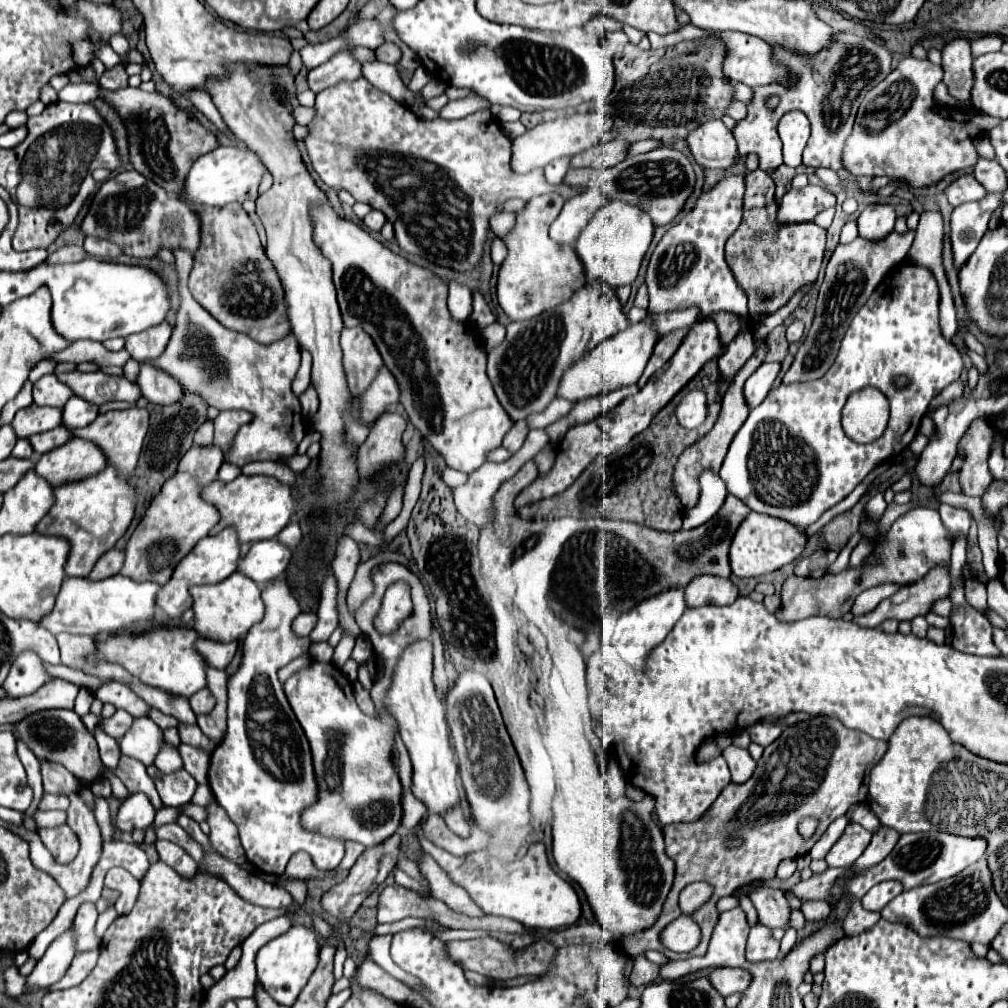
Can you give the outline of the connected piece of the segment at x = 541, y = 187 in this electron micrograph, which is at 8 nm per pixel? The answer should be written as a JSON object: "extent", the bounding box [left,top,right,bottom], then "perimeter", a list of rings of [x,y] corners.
{"extent":[305,78,579,270],"perimeter":[[[365,78],[321,90],[315,108],[317,114],[309,124],[311,134],[305,138],[305,146],[319,178],[335,190],[351,192],[357,202],[381,210],[393,224],[401,250],[407,254],[437,258],[437,264],[453,270],[471,270],[479,262],[489,230],[489,216],[497,214],[497,204],[509,198],[531,200],[541,194],[559,194],[569,200],[579,192],[579,188],[569,184],[549,184],[541,170],[525,176],[513,172],[511,140],[503,134],[501,124],[487,108],[461,120],[423,120],[405,104],[399,104],[389,94],[377,90]]]}

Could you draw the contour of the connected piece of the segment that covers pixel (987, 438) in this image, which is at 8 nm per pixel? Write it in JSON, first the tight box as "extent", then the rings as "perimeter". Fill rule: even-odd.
{"extent":[959,420,995,496],"perimeter":[[[975,420],[969,428],[969,434],[961,438],[961,448],[965,448],[965,462],[959,472],[963,494],[981,496],[987,486],[993,482],[993,476],[987,470],[987,458],[993,450],[995,436],[987,420]]]}

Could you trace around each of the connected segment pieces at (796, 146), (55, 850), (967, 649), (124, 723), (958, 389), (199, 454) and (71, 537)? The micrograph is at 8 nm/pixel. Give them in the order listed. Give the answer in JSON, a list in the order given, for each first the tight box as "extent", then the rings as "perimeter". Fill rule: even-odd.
[{"extent":[779,110,809,166],"perimeter":[[[791,110],[779,122],[779,136],[783,140],[783,158],[787,166],[801,164],[801,152],[809,140],[809,120],[803,112]]]},{"extent":[39,824,79,864],"perimeter":[[[67,824],[57,828],[41,828],[39,836],[59,864],[69,864],[79,852],[79,838]]]},{"extent":[948,533,1001,656],"perimeter":[[[958,533],[951,550],[951,592],[949,592],[950,595],[948,597],[954,605],[953,614],[950,617],[950,625],[953,630],[951,646],[955,650],[959,650],[959,652],[965,652],[965,654],[975,654],[975,656],[1001,656],[1001,652],[993,644],[993,634],[991,634],[993,632],[993,626],[991,626],[991,622],[983,614],[979,614],[965,599],[961,568],[963,568],[966,560],[966,537]]]},{"extent":[101,710,133,740],"perimeter":[[[117,710],[111,718],[103,718],[101,720],[101,728],[109,734],[109,736],[113,736],[113,738],[117,738],[117,740],[121,740],[123,738],[123,734],[129,730],[129,726],[133,724],[133,716],[129,714],[129,712],[125,712],[125,710]]]},{"extent":[931,378,965,408],"perimeter":[[[959,378],[959,380],[955,380],[953,384],[949,384],[949,386],[941,392],[941,396],[937,396],[937,398],[933,400],[931,408],[935,408],[937,404],[943,404],[943,402],[949,402],[949,400],[961,398],[961,396],[963,396],[963,390],[965,390],[965,382]]]},{"extent":[177,446,223,486],"perimeter":[[[193,446],[179,462],[177,470],[191,474],[197,484],[207,486],[213,480],[217,480],[217,470],[223,464],[223,452],[217,446],[209,448],[197,448]]]},{"extent":[37,466,135,576],"perimeter":[[[107,466],[93,478],[57,486],[53,490],[55,504],[37,524],[37,532],[45,536],[67,538],[71,550],[65,562],[67,576],[89,576],[95,562],[115,546],[125,534],[135,512],[135,490],[129,482],[117,478],[113,466]]]}]

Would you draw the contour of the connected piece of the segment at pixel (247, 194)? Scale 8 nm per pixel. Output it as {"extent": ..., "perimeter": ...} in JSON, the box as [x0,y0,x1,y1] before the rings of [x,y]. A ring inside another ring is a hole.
{"extent":[183,144,267,206],"perimeter":[[[245,144],[219,146],[213,152],[209,152],[193,162],[183,194],[191,202],[201,202],[201,204],[209,204],[209,206],[225,206],[235,200],[237,202],[255,200],[257,188],[259,188],[265,172],[267,172],[267,168],[259,160],[259,156],[253,150],[249,150]]]}

